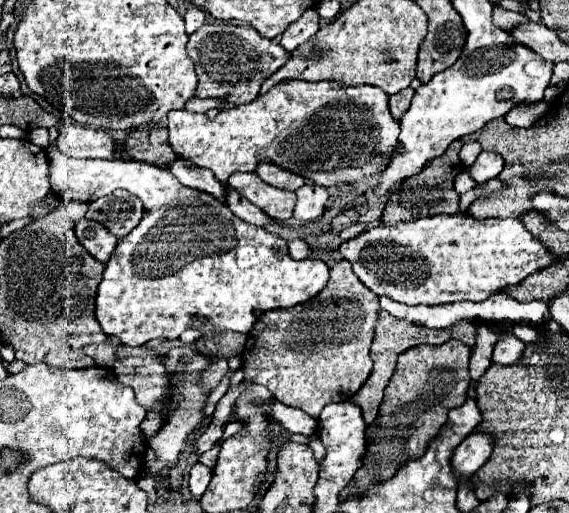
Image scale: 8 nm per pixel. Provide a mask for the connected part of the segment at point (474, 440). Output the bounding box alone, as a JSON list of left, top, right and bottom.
[452,431,496,477]

